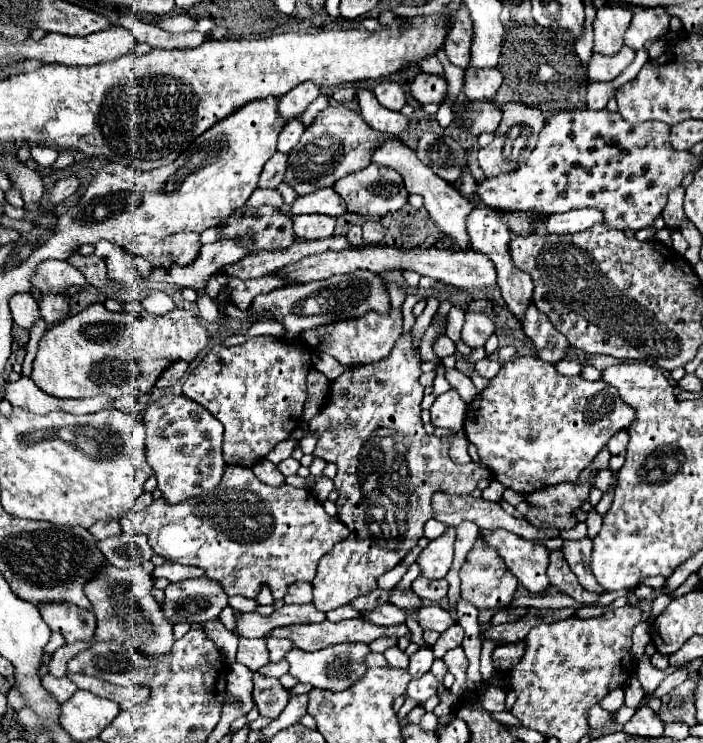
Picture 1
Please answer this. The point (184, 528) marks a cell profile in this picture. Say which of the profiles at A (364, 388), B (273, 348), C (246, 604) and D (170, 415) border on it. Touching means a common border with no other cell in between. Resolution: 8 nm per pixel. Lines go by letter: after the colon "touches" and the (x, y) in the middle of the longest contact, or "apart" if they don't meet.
A: touches (334, 547)
B: touches (239, 465)
C: touches (242, 595)
D: touches (196, 495)

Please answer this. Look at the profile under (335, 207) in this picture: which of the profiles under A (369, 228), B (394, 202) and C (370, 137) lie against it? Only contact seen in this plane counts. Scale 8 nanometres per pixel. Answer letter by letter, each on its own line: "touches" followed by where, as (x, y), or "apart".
A: apart
B: touches (341, 197)
C: touches (315, 191)

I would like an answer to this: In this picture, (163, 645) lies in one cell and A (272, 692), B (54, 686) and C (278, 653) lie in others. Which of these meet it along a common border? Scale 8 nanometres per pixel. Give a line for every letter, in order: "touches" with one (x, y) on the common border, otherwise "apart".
A: apart
B: touches (56, 676)
C: apart

